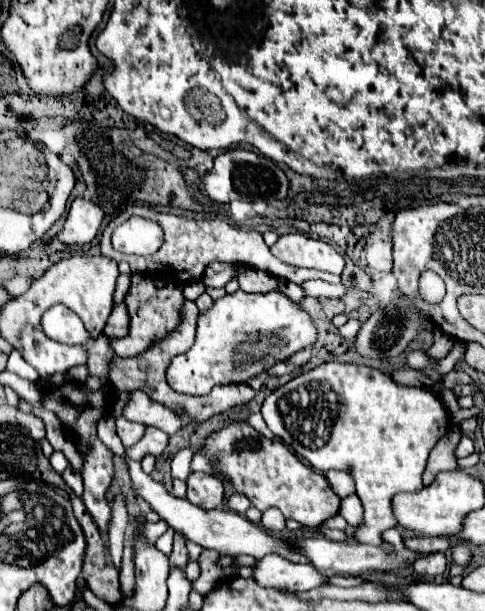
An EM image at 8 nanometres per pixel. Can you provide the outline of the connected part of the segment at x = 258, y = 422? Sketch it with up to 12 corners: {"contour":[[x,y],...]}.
{"contour":[[254,413],[246,421],[262,437],[274,439],[272,431],[266,427],[260,413]]}

